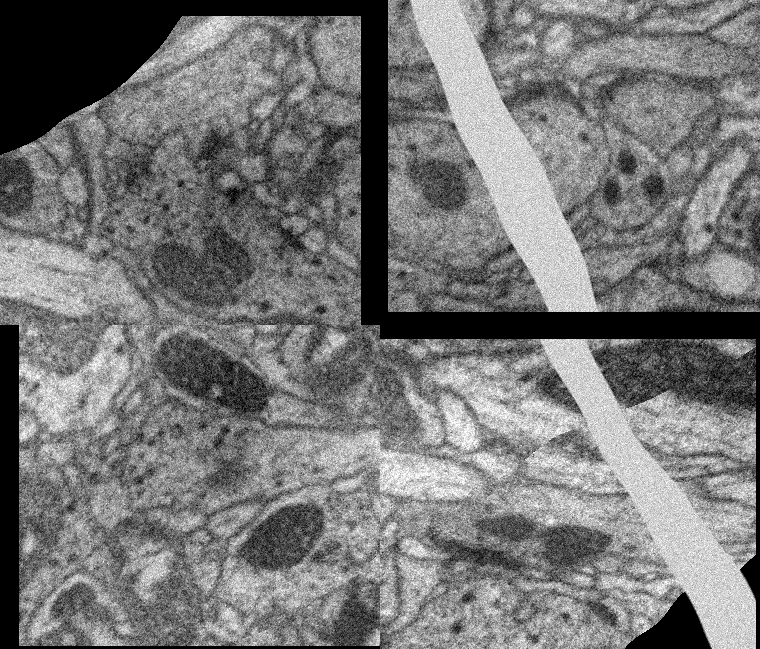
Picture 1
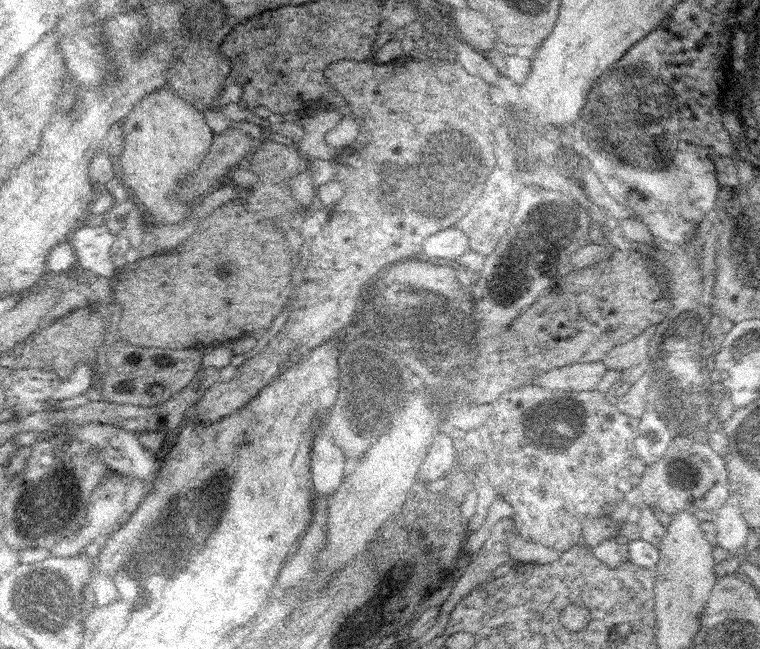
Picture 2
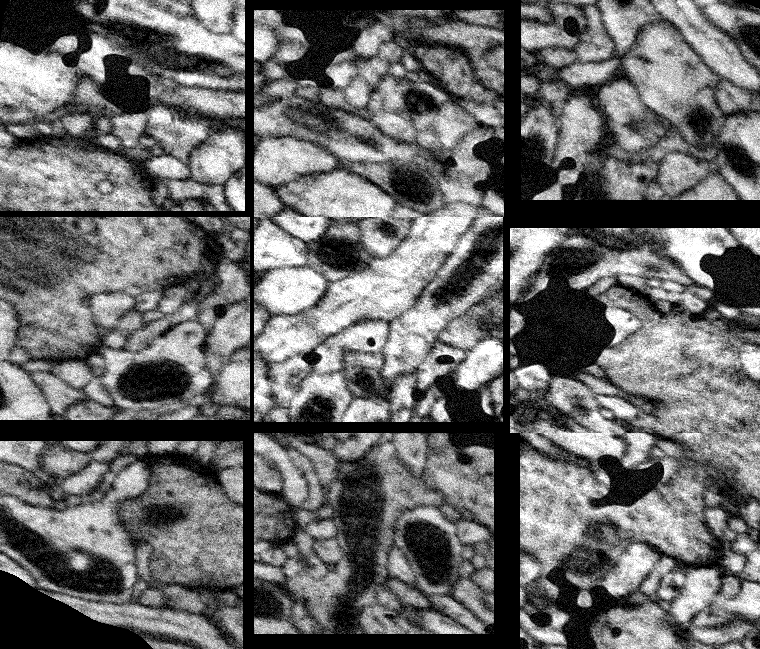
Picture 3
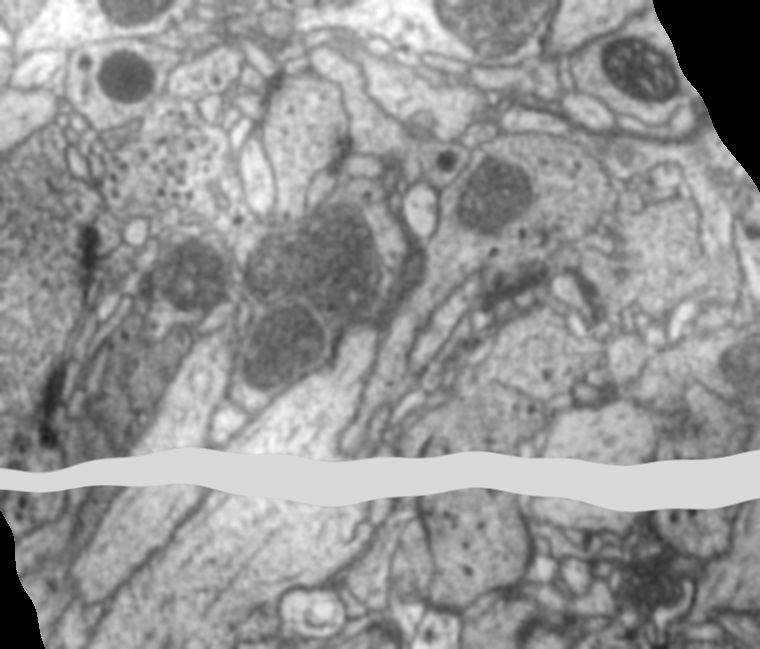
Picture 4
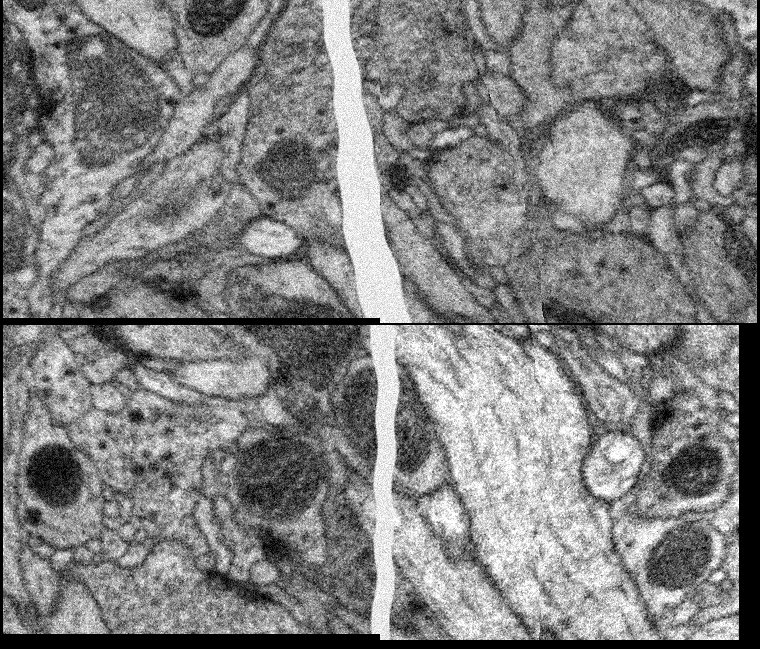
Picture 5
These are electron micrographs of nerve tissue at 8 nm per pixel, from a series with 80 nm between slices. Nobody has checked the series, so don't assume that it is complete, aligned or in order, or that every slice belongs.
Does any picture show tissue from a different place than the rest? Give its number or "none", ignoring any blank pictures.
3

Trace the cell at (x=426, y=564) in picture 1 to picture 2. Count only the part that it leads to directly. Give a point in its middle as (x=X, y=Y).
(x=523, y=551)

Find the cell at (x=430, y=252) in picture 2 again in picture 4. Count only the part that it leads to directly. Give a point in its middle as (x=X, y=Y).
(x=419, y=203)

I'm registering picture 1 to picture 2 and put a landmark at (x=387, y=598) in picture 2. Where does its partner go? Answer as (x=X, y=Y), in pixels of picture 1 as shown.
(x=539, y=535)

